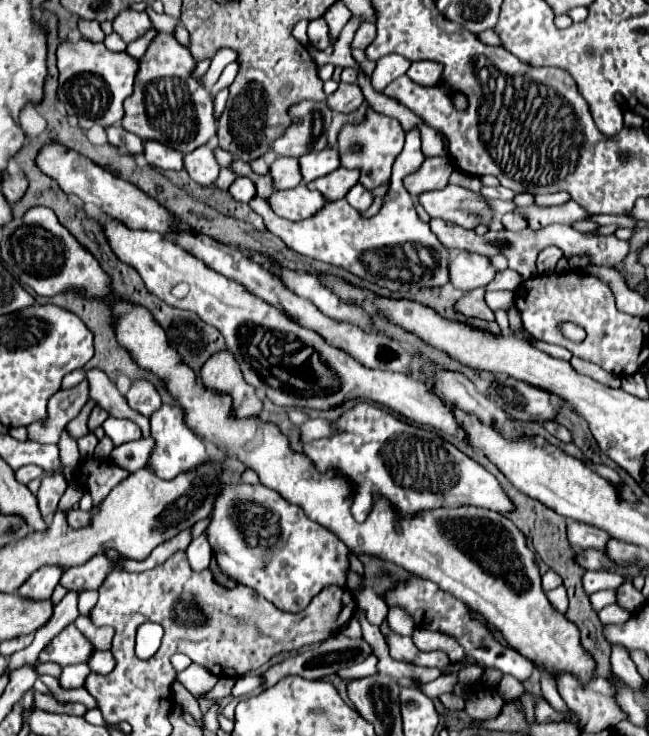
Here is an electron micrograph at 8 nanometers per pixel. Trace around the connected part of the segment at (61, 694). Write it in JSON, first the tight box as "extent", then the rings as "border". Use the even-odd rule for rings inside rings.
{"extent":[39,676,97,710],"border":[[[39,676],[39,678],[43,680],[43,684],[47,684],[47,686],[53,690],[53,694],[55,694],[59,700],[85,704],[89,710],[91,710],[91,708],[97,708],[97,700],[95,700],[84,687],[73,690],[63,690],[55,678],[51,678],[51,676]]]}

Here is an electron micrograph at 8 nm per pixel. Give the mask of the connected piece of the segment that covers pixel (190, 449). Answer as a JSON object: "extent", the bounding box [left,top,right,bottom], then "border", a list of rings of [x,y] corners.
{"extent":[147,404,209,480],"border":[[[163,404],[159,410],[155,410],[151,414],[151,434],[157,442],[157,446],[155,446],[155,454],[151,454],[151,462],[147,466],[153,468],[155,474],[159,474],[159,478],[171,480],[177,474],[193,470],[199,464],[209,460],[203,440],[185,424],[185,410],[177,404],[173,404],[173,406]]]}

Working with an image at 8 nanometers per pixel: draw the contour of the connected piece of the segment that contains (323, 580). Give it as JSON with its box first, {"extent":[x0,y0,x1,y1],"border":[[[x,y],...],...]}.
{"extent":[207,484,347,612],"border":[[[261,484],[223,486],[207,528],[221,570],[235,582],[251,586],[283,612],[301,612],[329,584],[345,586],[347,546],[327,528],[309,520],[303,508]]]}

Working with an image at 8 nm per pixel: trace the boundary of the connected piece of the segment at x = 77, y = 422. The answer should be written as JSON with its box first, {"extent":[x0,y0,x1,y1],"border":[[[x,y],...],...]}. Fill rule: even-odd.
{"extent":[67,400,97,438],"border":[[[89,400],[89,402],[85,404],[85,408],[81,410],[81,414],[75,416],[75,418],[67,424],[67,430],[71,430],[71,434],[75,434],[77,438],[81,438],[83,434],[87,434],[87,432],[89,432],[87,420],[89,420],[89,414],[91,414],[91,410],[93,410],[95,406],[97,406],[97,404],[95,404],[93,400]]]}

